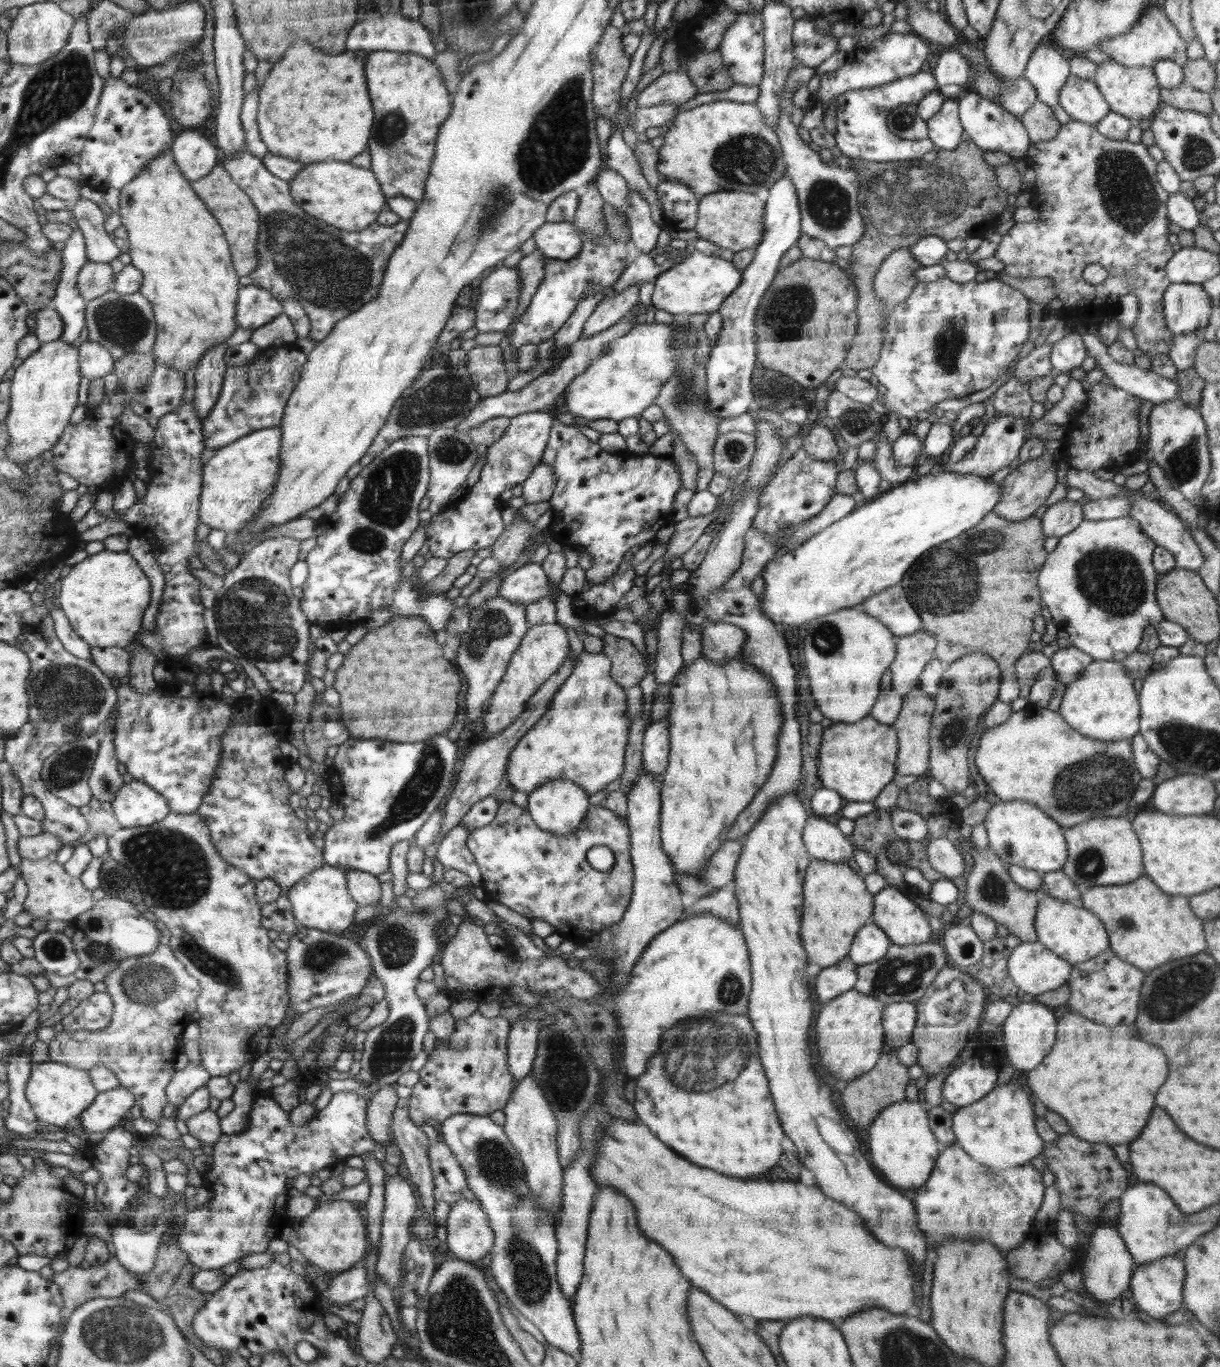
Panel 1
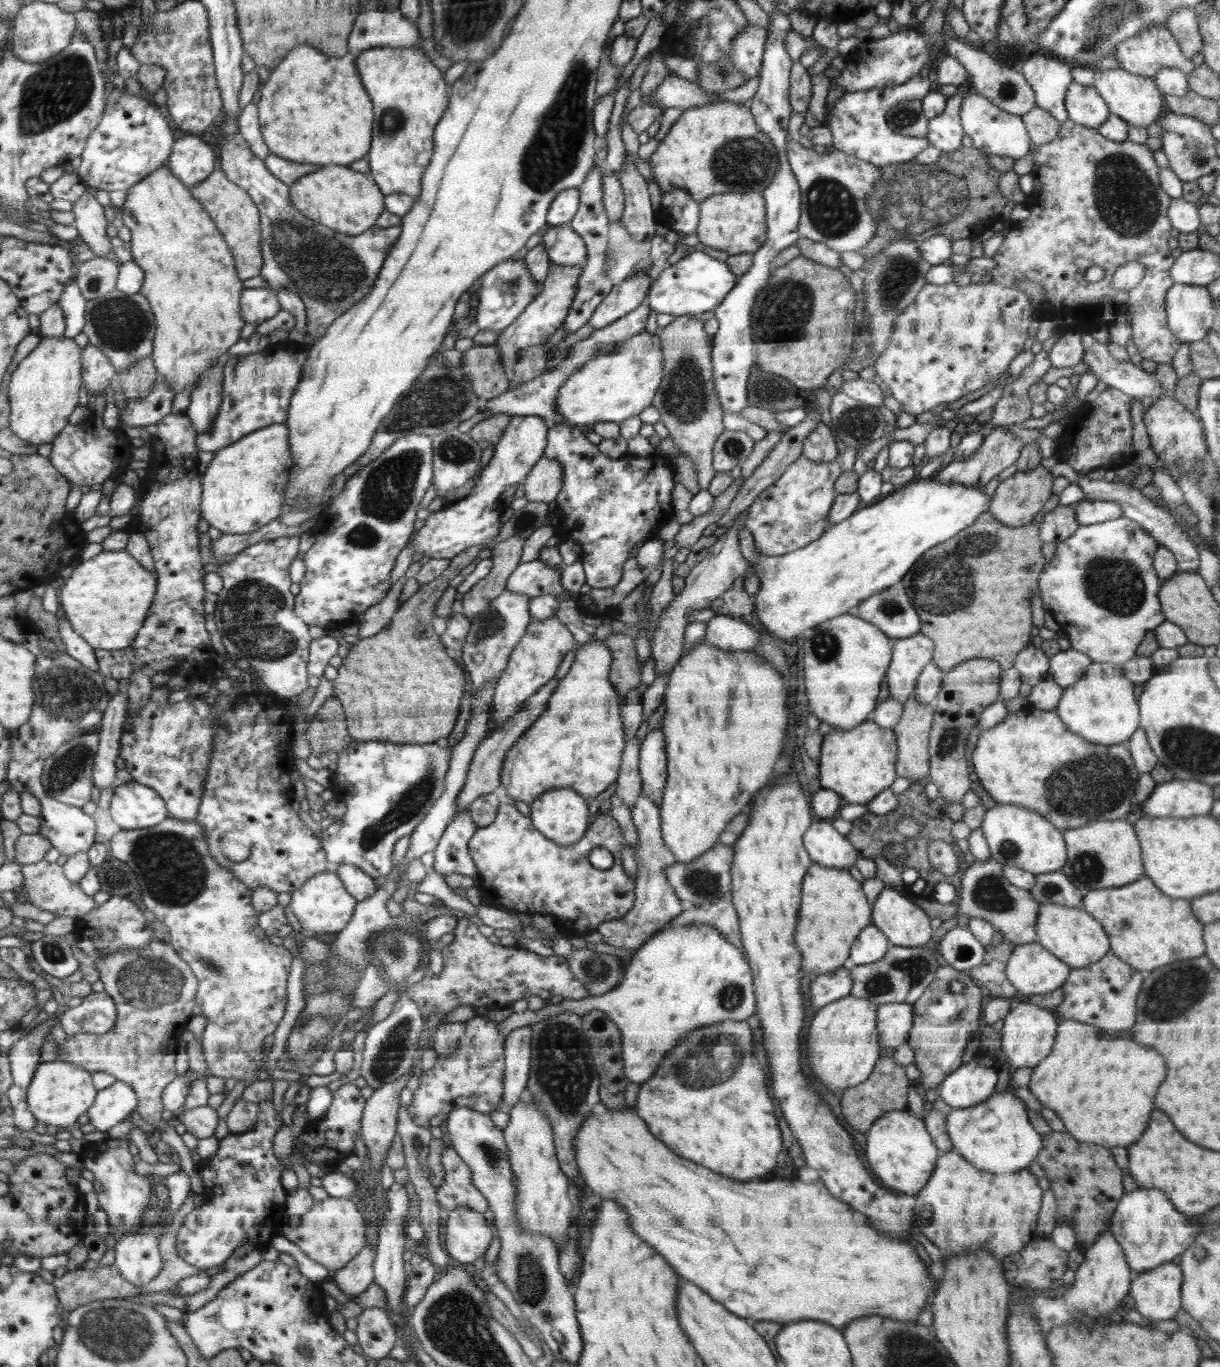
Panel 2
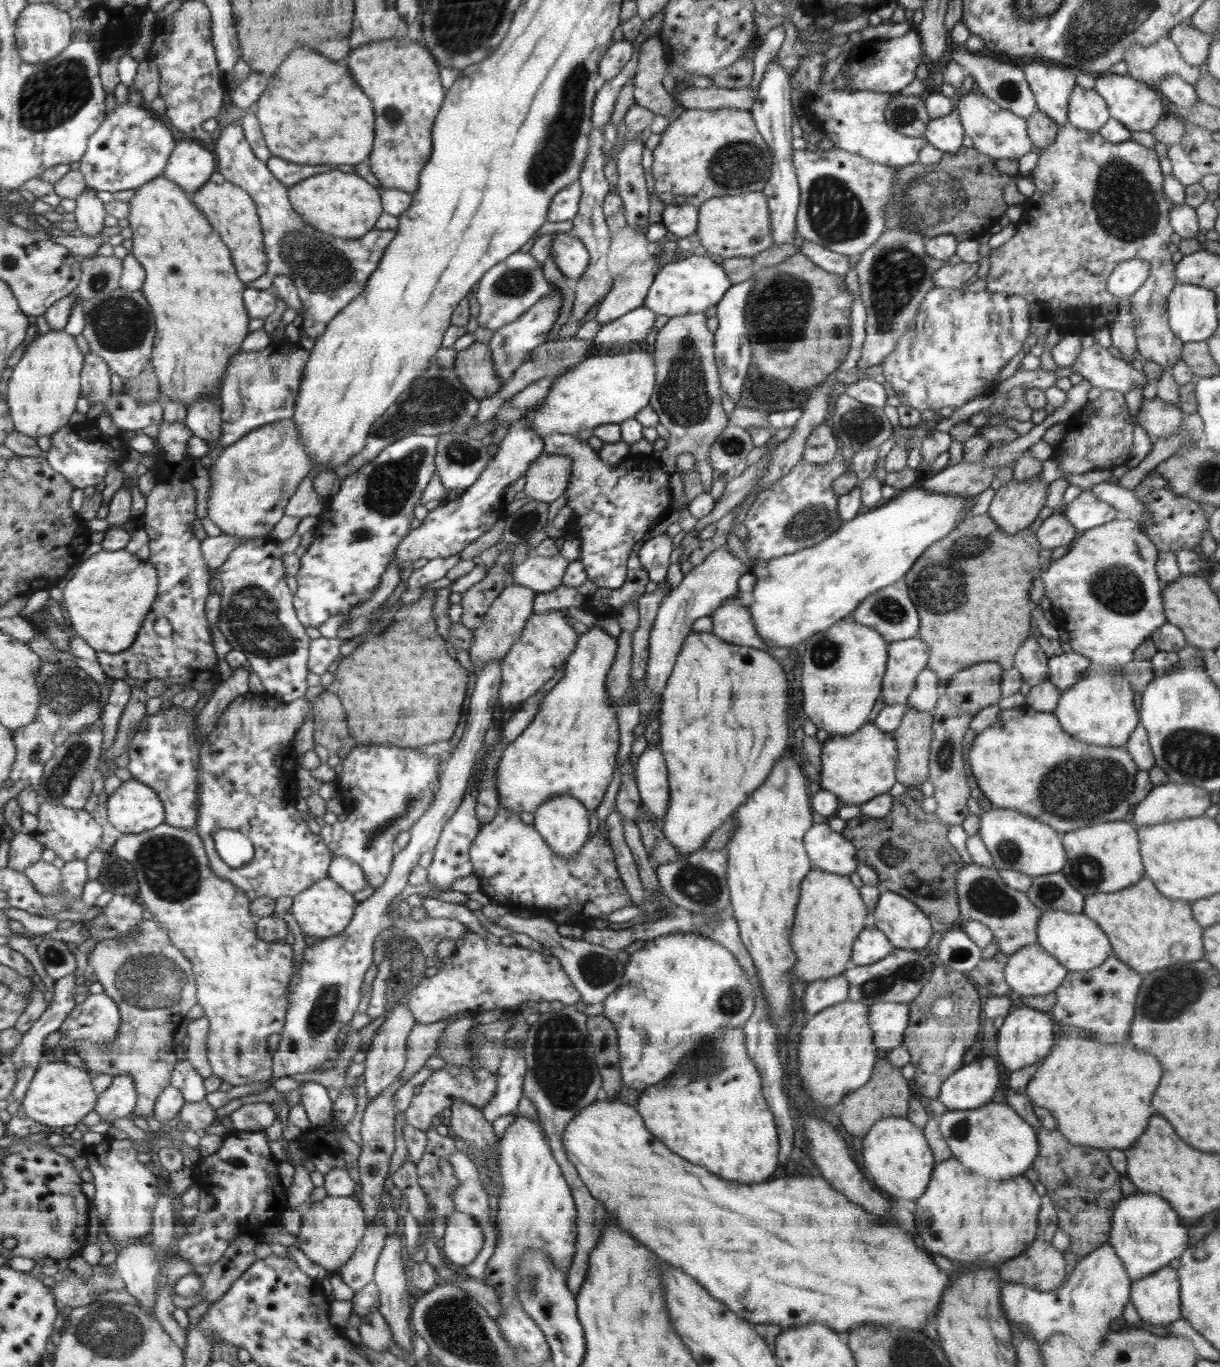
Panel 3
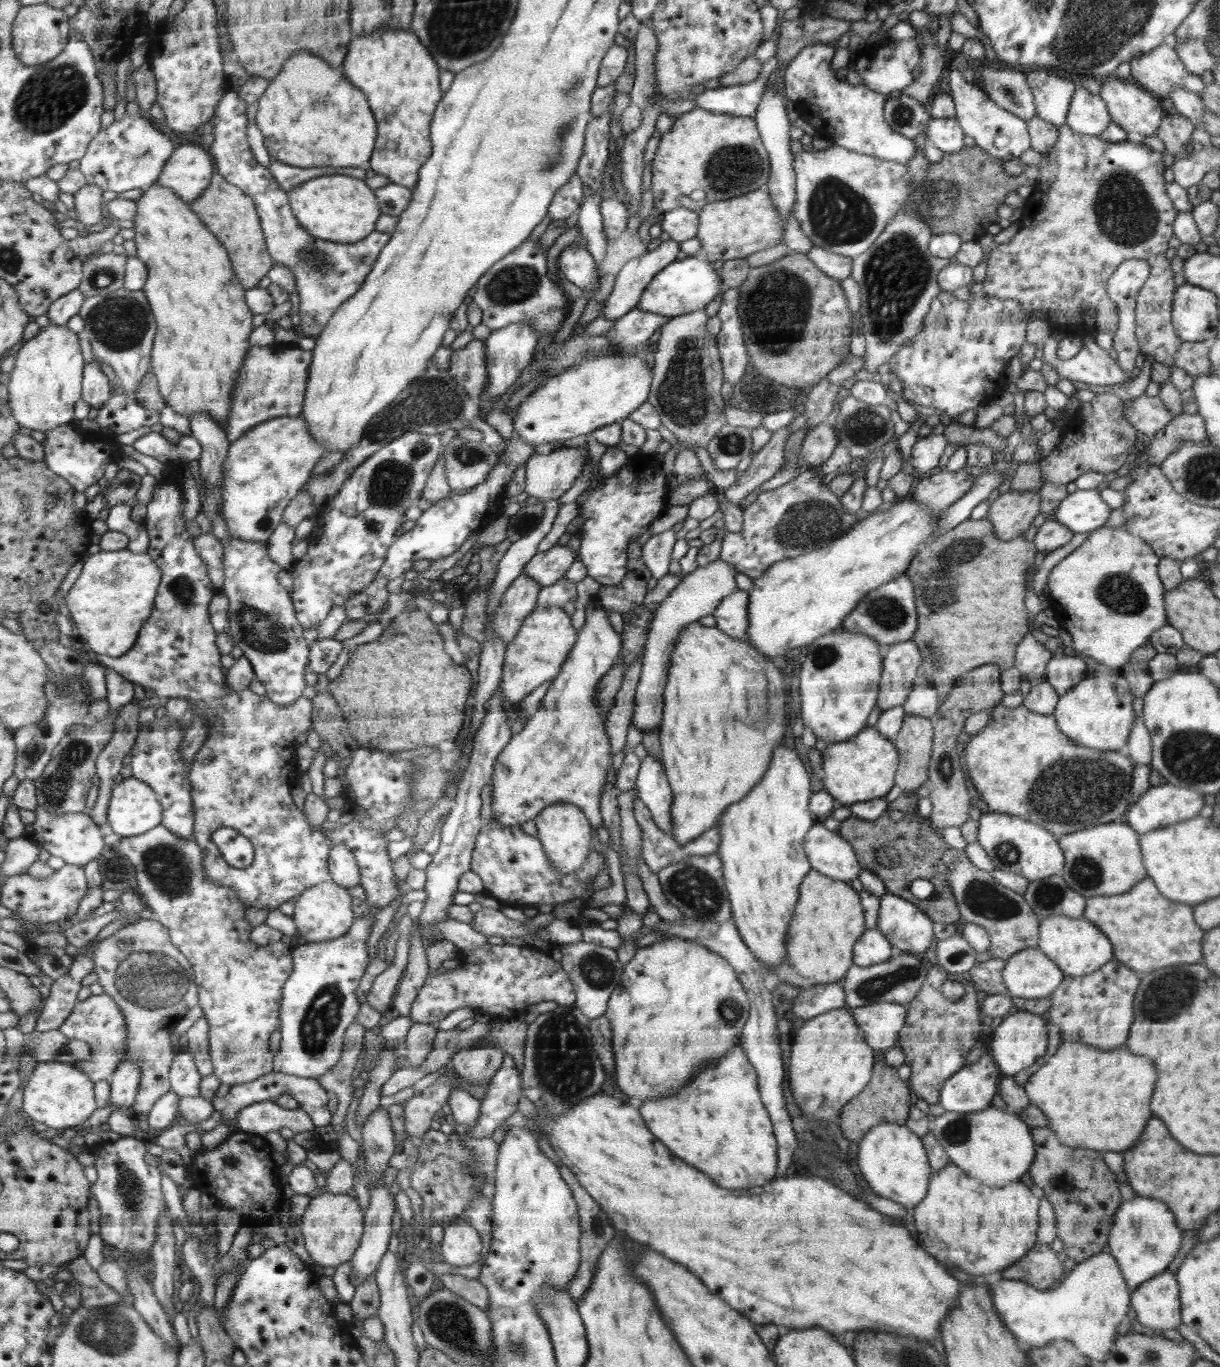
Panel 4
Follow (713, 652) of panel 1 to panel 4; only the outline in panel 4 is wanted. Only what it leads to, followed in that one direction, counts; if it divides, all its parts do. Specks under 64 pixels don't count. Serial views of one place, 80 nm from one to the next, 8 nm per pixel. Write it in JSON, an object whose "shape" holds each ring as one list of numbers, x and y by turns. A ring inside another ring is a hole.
{"shape":[[737,589,726,597,717,611,712,615,716,620,715,627,730,638,736,638,749,642,748,626,750,626,747,605,749,602,749,591]]}

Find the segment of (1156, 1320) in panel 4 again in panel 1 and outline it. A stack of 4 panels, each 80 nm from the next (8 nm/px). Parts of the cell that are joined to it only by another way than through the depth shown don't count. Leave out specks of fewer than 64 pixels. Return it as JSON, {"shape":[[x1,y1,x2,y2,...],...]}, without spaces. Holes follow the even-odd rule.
{"shape":[[1174,1255,1159,1258,1149,1264,1141,1264,1138,1269,1134,1269,1129,1289,1139,1310,1144,1310,1148,1316,1161,1320,1178,1310,1183,1306,1185,1274,1184,1261]]}

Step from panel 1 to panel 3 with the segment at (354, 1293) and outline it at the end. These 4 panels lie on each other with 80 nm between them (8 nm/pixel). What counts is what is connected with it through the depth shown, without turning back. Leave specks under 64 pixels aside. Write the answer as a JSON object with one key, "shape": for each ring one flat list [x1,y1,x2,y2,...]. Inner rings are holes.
{"shape":[[382,1209,376,1214,374,1222,366,1229,364,1240,357,1246,356,1252,340,1269,336,1270,342,1280,356,1291,362,1290,373,1280,375,1266,385,1245,387,1231,382,1222]]}

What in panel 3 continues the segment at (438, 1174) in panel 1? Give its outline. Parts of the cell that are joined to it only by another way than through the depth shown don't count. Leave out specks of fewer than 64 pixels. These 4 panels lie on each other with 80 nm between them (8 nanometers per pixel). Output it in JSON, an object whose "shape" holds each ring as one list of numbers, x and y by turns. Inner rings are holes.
{"shape":[[460,1151,450,1158,454,1166,455,1177,459,1180,457,1190,451,1194,455,1202,454,1210,458,1213,468,1213,474,1216,485,1233,484,1248,478,1253,476,1260,464,1266,462,1270,468,1277,478,1279,483,1277,488,1259,495,1249,495,1231,490,1223,490,1208,488,1194,479,1178,479,1170,468,1155]]}

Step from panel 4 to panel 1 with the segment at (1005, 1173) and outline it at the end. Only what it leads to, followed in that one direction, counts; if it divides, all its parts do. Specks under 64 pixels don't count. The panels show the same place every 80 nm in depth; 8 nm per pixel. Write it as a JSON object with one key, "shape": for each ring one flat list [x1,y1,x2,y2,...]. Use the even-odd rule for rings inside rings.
{"shape":[[1015,1078,1004,1086,996,1086,981,1101,960,1107,952,1115,955,1143,966,1146,966,1152,986,1166,1012,1168,1030,1162,1043,1151,1045,1145,1037,1133,1032,1094,1032,1090,1024,1090,1023,1082]]}

